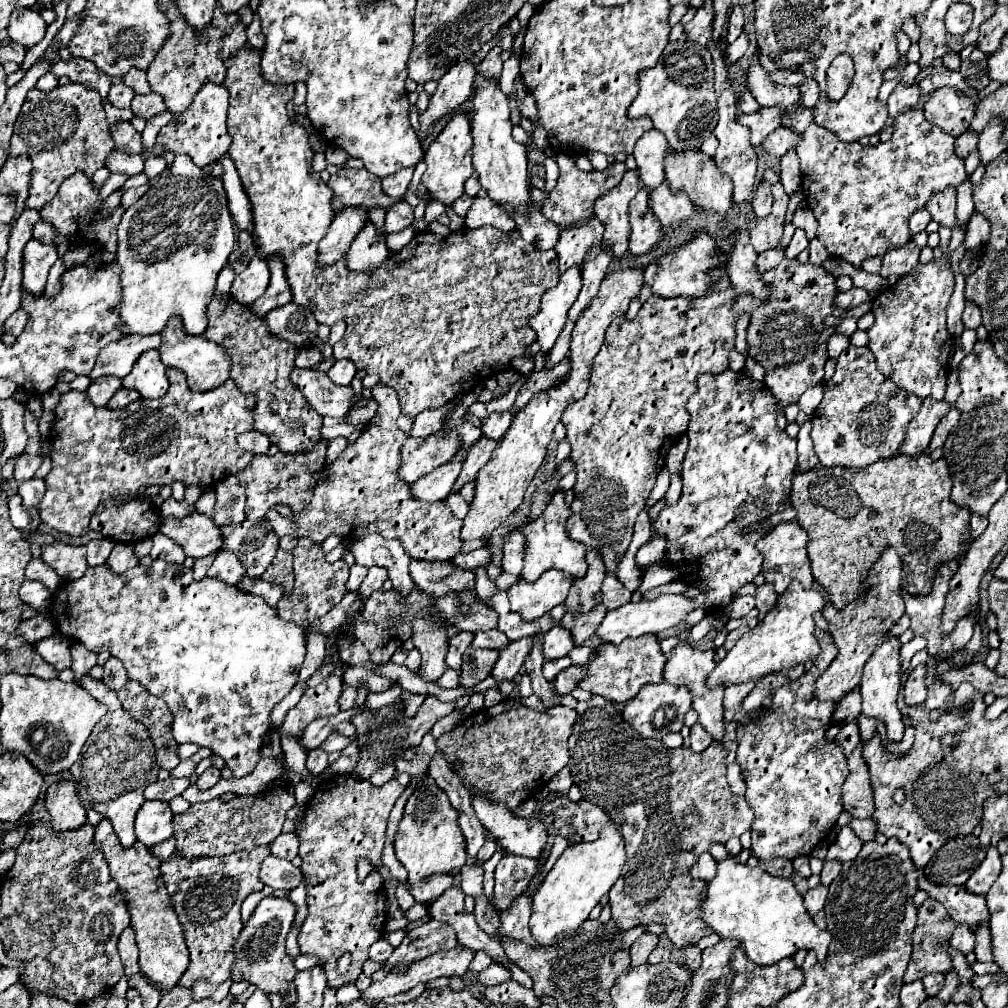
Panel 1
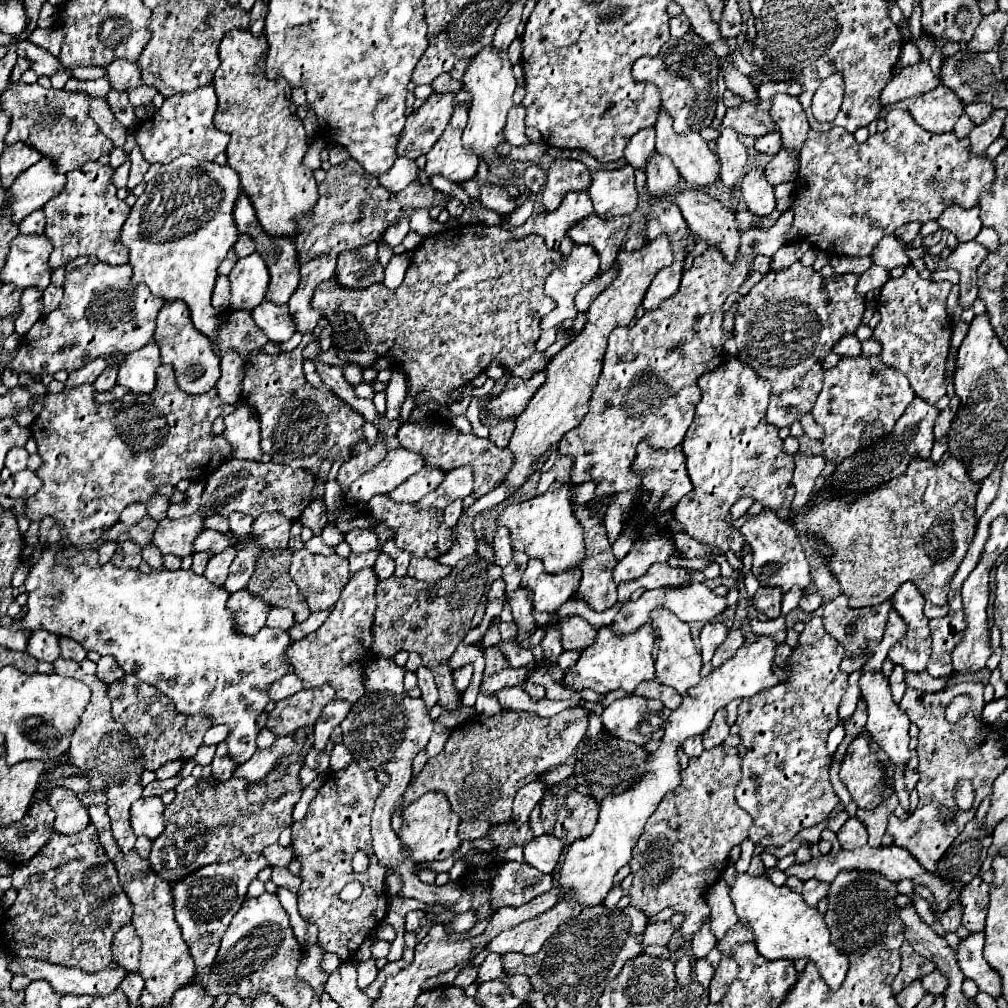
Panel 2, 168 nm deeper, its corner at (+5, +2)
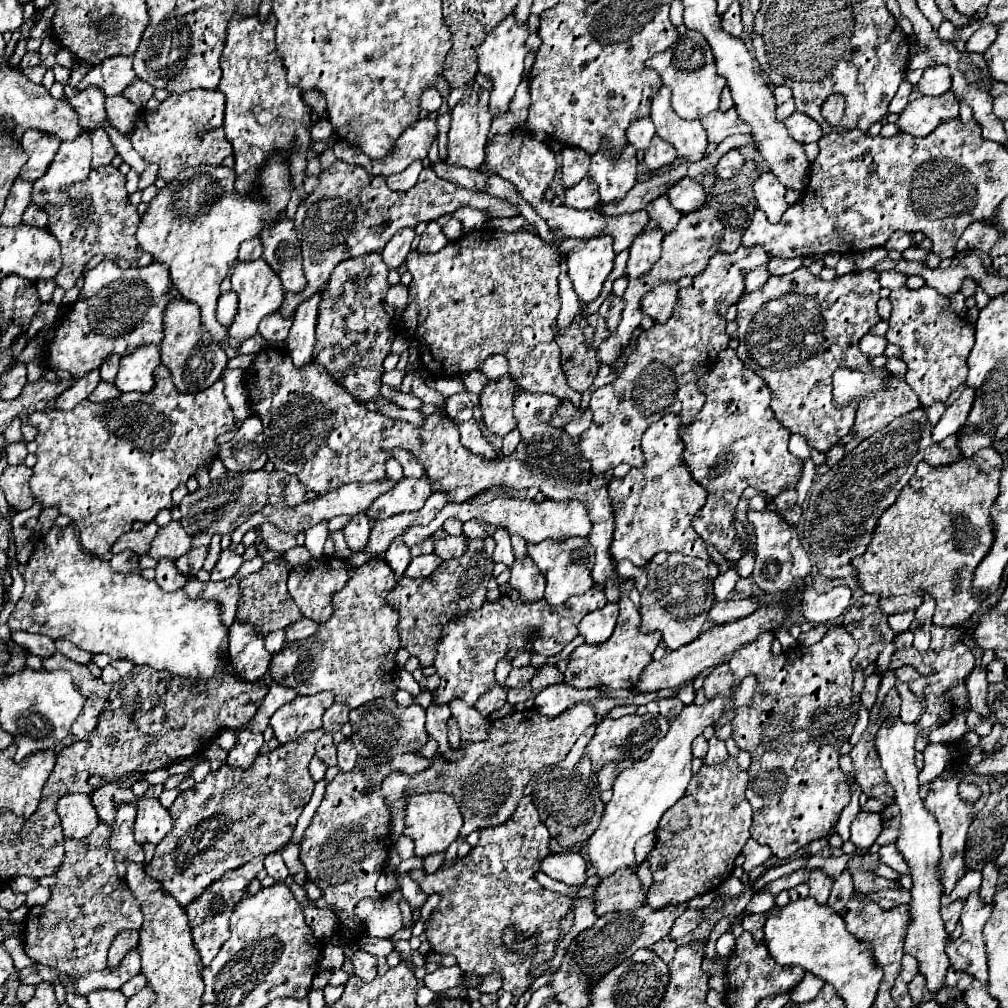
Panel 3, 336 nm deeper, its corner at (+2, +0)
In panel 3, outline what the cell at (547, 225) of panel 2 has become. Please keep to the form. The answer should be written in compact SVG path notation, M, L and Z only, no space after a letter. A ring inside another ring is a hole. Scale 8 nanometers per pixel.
M588 176L566 192L566 206L574 210L594 210L596 204L598 204L598 190Z

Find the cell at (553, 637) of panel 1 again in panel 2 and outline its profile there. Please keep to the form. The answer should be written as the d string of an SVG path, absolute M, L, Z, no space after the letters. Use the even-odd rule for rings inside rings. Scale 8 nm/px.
M565 616L559 620L559 630L563 634L561 642L565 650L585 650L591 640L597 636L597 628L593 628L581 616Z

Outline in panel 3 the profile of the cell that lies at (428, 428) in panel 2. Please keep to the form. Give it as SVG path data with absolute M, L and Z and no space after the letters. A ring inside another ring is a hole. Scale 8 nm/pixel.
M272 348L272 350L258 354L258 358L254 358L252 366L244 370L244 382L246 382L246 390L250 394L250 400L252 400L254 414L260 416L264 422L268 460L274 464L276 470L296 474L306 484L308 490L326 494L348 482L382 480L386 476L384 462L386 462L386 458L390 458L388 450L392 450L396 446L410 450L416 456L416 460L424 466L426 474L430 474L434 490L448 492L452 496L450 498L452 502L470 502L474 496L478 496L480 492L484 492L492 486L508 486L508 488L516 488L516 490L536 486L536 488L540 488L540 492L546 498L580 500L582 502L582 506L588 510L588 516L592 520L592 532L588 538L590 538L590 544L594 546L594 554L596 554L596 562L592 566L590 576L592 576L594 584L598 584L598 586L604 586L608 580L614 580L616 562L614 562L614 558L610 558L610 538L614 532L614 510L612 510L610 496L606 492L608 482L604 476L590 474L588 460L584 460L584 456L580 454L580 450L576 448L572 438L562 428L554 428L548 424L550 416L554 414L556 406L560 404L560 400L556 396L534 394L534 392L522 390L518 394L518 398L514 400L514 418L518 418L518 430L522 436L518 450L512 456L498 456L494 460L486 460L478 454L472 454L468 448L464 448L460 444L458 426L450 416L446 416L442 412L430 414L424 418L422 426L414 426L404 420L386 418L380 412L368 410L362 404L358 404L354 398L350 398L350 394L346 394L346 390L336 386L336 382L330 378L330 374L326 374L326 368L318 366L318 362L308 362L302 368L294 368L294 364L290 362L290 354L284 348Z

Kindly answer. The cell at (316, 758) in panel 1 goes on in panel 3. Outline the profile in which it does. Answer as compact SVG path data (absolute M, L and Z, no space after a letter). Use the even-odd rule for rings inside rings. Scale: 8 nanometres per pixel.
M334 702L334 704L324 712L324 724L322 724L324 732L332 734L332 732L336 732L338 728L342 728L342 724L348 722L348 712L350 712L348 706Z

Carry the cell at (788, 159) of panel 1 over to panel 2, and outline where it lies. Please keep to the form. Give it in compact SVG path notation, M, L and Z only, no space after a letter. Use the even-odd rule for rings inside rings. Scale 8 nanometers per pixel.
M779 94L779 96L773 96L771 102L773 102L771 116L777 124L777 130L781 132L783 148L799 152L803 142L807 140L807 132L811 130L799 100L795 96Z

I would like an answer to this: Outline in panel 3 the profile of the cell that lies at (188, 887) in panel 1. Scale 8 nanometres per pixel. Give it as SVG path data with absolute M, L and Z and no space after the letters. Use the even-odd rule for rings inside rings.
M258 856L250 862L246 862L246 866L240 866L238 870L230 870L230 874L224 874L222 878L218 878L218 882L212 882L198 898L194 898L194 902L190 902L190 906L186 906L186 914L188 914L188 922L192 928L192 940L194 946L204 962L204 966L208 966L220 946L230 938L230 914L234 912L236 904L242 900L242 896L246 896L246 888L248 884L256 878L256 874L264 868L264 856Z

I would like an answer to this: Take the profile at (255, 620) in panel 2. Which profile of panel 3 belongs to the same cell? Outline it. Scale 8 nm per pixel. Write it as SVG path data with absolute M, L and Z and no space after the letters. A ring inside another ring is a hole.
M234 620L230 626L230 660L232 666L248 680L254 682L266 674L272 654L264 648L266 636L258 634L254 626L246 626L246 622Z

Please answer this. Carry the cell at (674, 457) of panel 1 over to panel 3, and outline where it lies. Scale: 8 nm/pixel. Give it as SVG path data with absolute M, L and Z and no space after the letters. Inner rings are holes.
M666 414L658 422L650 424L642 438L644 466L632 468L624 478L614 478L608 484L608 494L614 504L616 528L610 546L612 558L630 560L636 566L644 566L658 552L680 552L708 560L704 540L692 528L692 516L706 504L706 490L690 478L688 466L682 458L684 442L680 440L680 418Z

